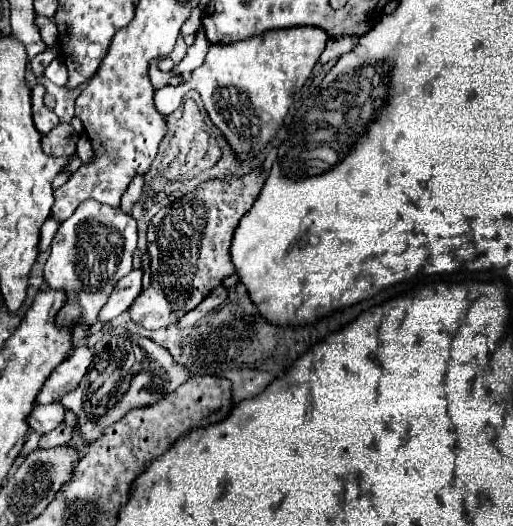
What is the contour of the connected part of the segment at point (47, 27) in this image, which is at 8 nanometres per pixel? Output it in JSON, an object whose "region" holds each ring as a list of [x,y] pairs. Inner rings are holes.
{"region":[[[35,16],[35,26],[39,28],[41,36],[43,36],[43,42],[47,46],[53,46],[55,40],[57,40],[57,26],[51,18],[45,18],[45,16]]]}

